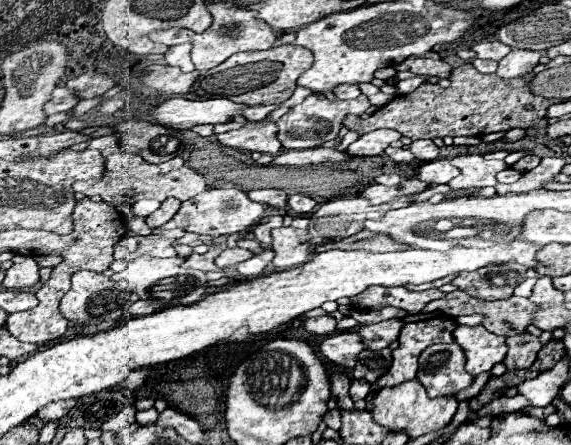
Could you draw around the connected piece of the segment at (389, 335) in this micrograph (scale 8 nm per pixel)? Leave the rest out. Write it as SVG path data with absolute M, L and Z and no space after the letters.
M393 318L393 320L379 322L379 324L361 326L361 328L357 328L355 332L361 336L361 340L363 340L363 344L365 344L365 348L367 348L367 350L379 352L379 350L387 348L391 342L395 342L395 340L397 340L401 326L403 326L403 322Z

